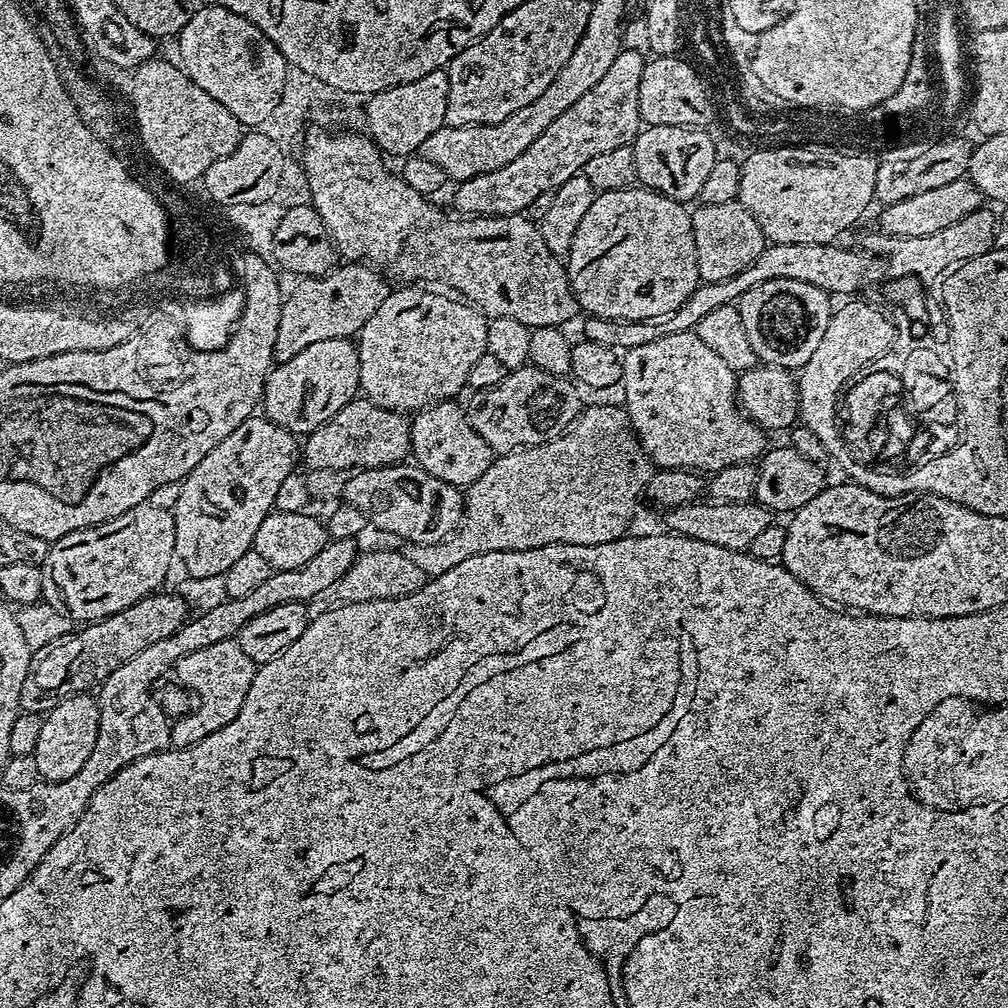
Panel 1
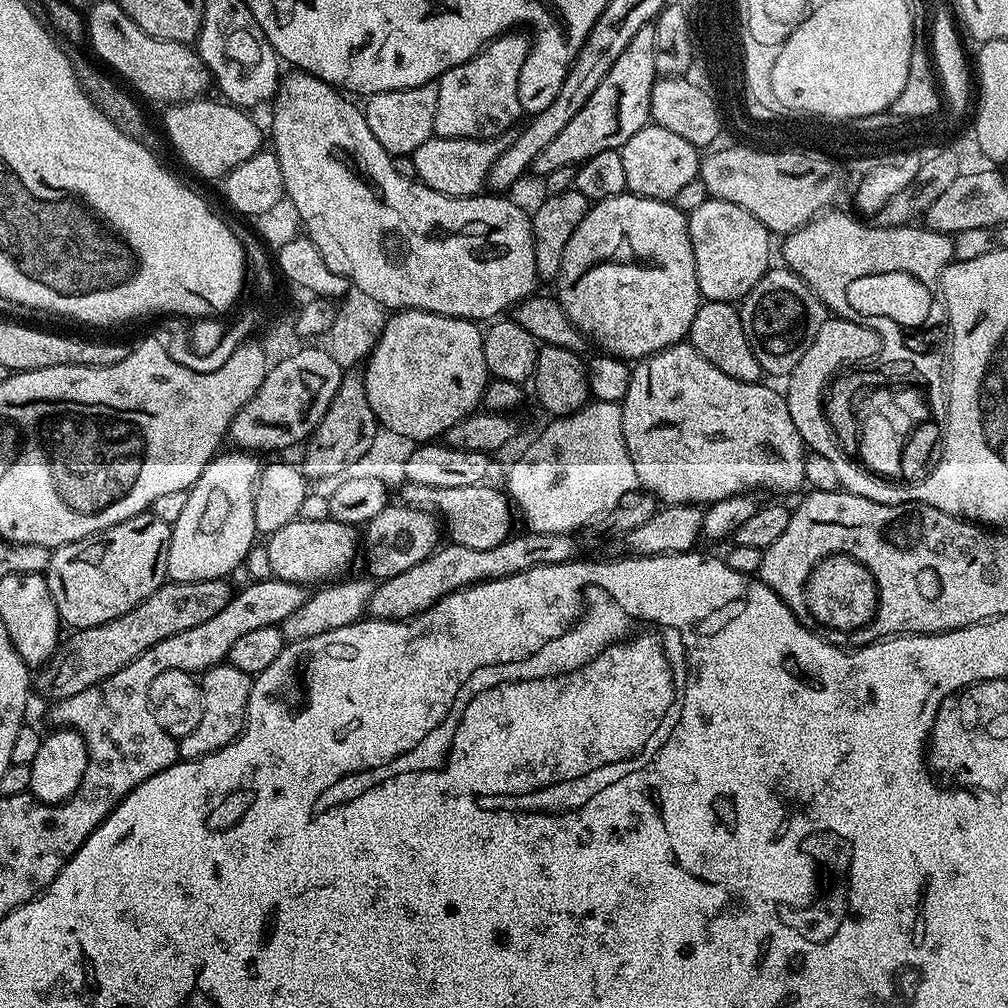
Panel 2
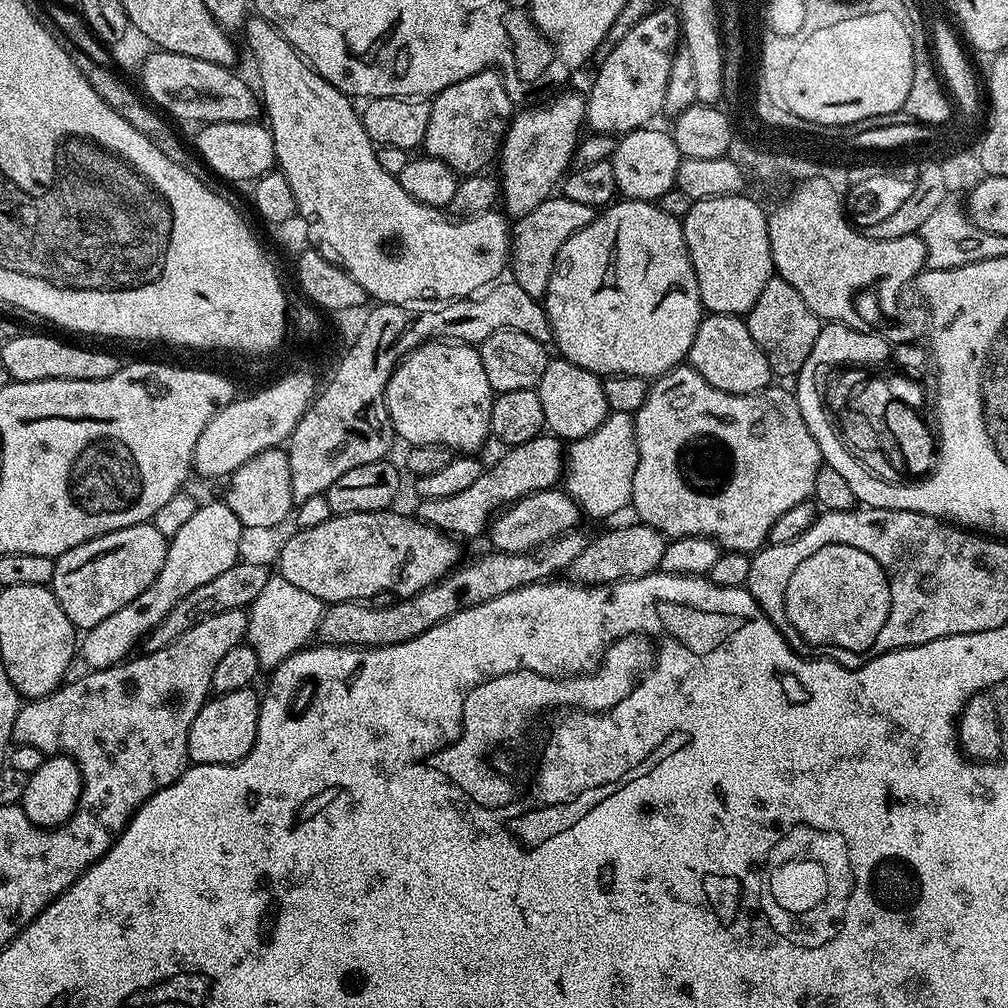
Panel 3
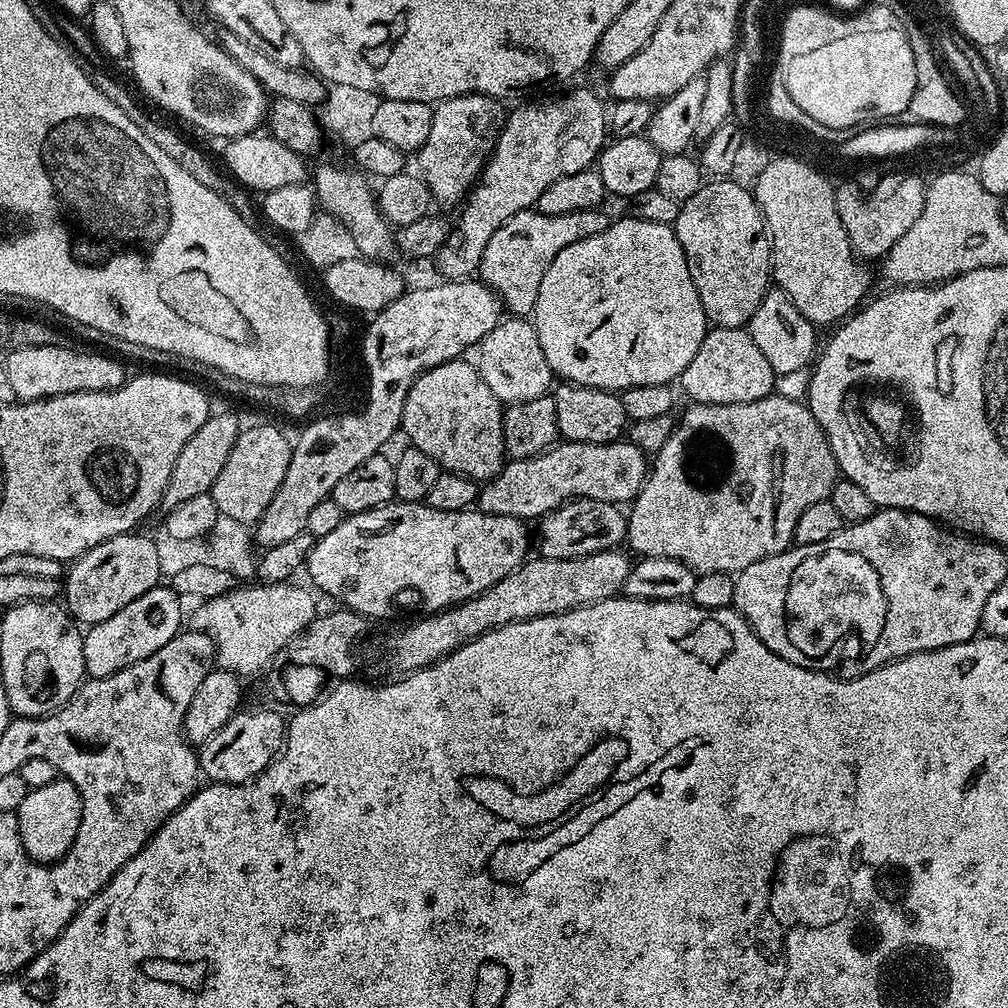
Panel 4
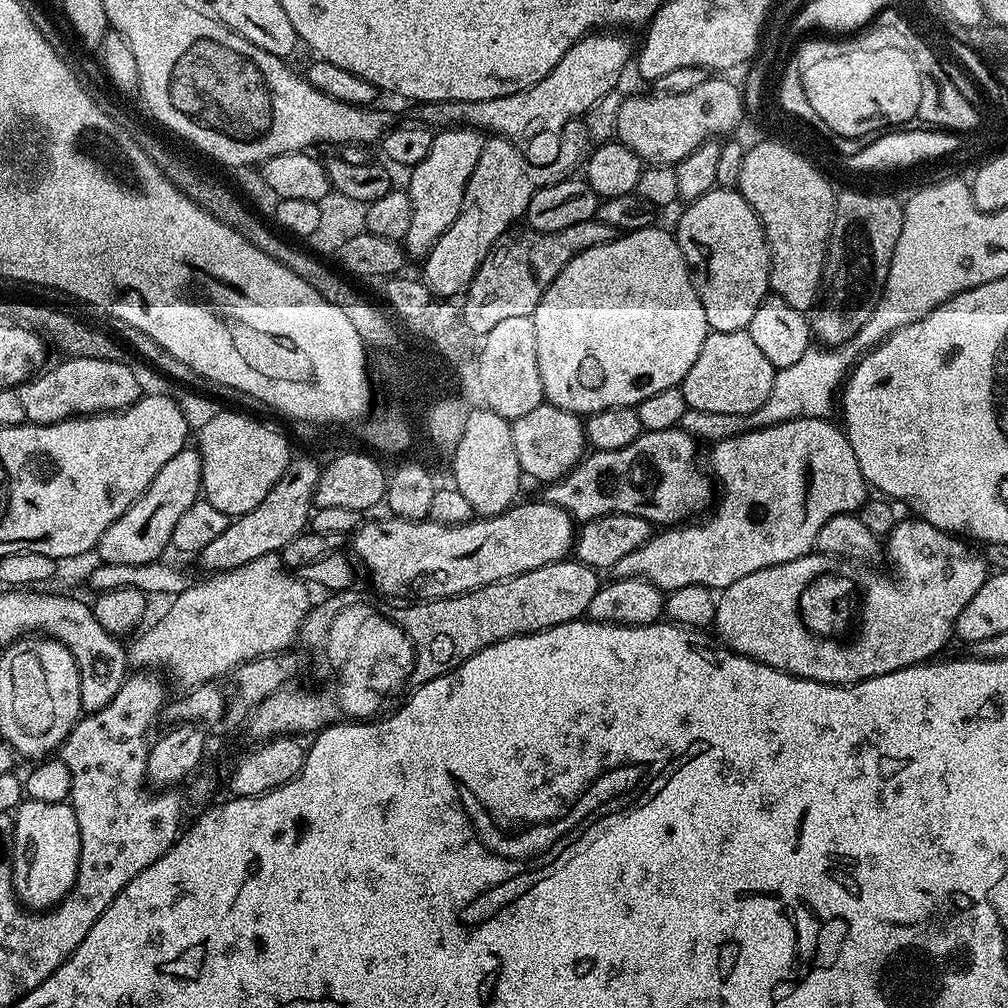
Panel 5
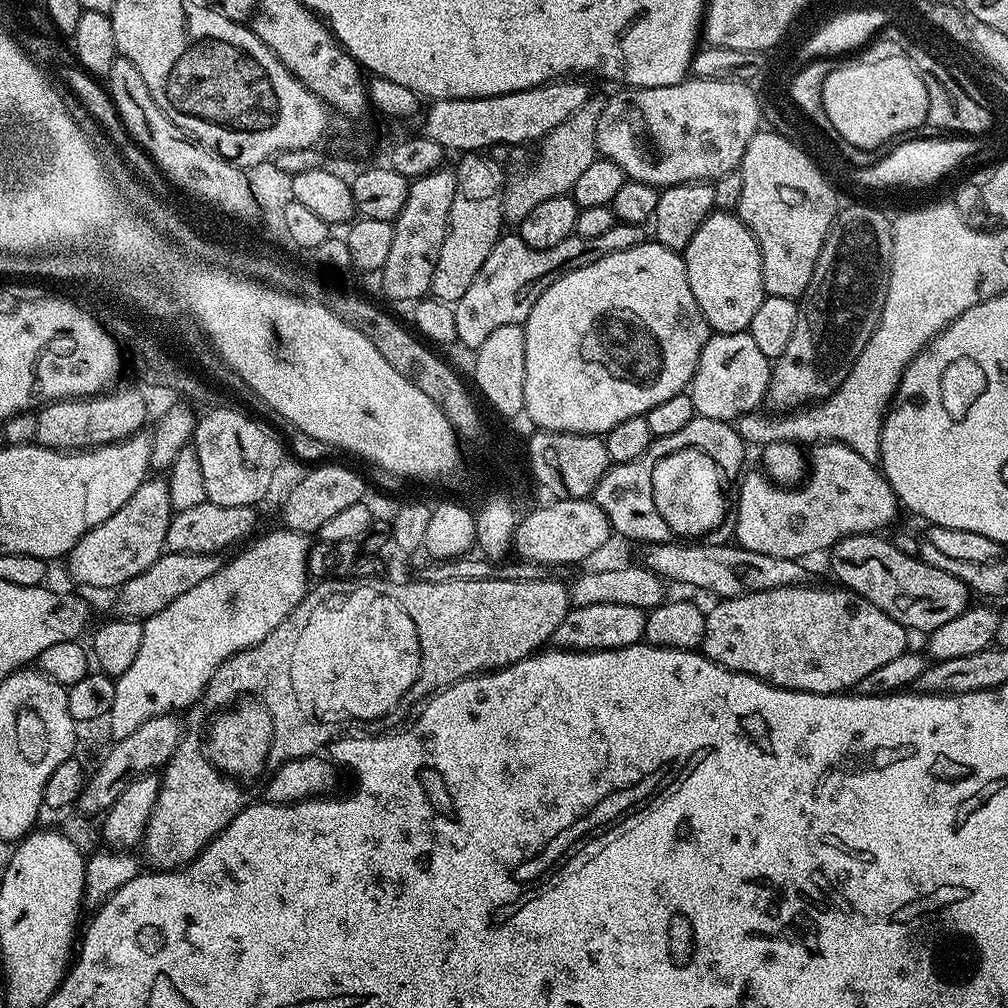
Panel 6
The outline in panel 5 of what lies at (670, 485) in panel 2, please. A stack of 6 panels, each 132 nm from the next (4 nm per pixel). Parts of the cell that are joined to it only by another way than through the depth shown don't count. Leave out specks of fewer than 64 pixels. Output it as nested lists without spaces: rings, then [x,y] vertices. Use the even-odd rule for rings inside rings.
[[[798,418],[715,441],[711,445],[711,475],[718,485],[718,499],[710,515],[704,518],[709,520],[701,519],[657,531],[642,546],[638,546],[638,550],[630,550],[626,558],[620,559],[611,568],[611,575],[618,580],[642,578],[658,586],[665,594],[691,584],[723,590],[738,582],[738,578],[754,574],[754,570],[807,556],[815,549],[818,530],[822,530],[830,518],[843,512],[859,513],[870,496],[870,485],[864,480],[858,458],[854,458],[854,450],[844,435],[843,427],[836,425],[835,428],[832,422],[828,418]]]

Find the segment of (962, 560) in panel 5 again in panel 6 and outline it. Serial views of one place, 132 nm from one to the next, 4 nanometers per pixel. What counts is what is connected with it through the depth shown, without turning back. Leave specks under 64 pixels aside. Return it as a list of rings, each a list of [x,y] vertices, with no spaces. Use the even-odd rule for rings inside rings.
[[[786,586],[716,602],[706,612],[706,634],[702,645],[704,655],[731,672],[750,674],[776,688],[831,696],[855,689],[866,674],[878,670],[878,666],[886,666],[886,662],[898,658],[898,654],[909,651],[909,629],[894,622],[894,618],[878,610],[878,606],[866,602],[866,598],[854,595],[843,586],[812,587]]]

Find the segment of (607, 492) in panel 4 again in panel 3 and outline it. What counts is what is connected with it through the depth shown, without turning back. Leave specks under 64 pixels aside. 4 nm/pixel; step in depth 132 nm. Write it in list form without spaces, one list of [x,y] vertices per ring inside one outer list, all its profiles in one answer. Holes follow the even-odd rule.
[[[541,434],[530,438],[530,442],[511,445],[508,452],[497,464],[488,464],[483,474],[467,490],[450,494],[450,498],[430,498],[420,500],[415,515],[424,523],[447,532],[453,538],[460,536],[481,536],[497,510],[528,496],[531,492],[541,492],[555,488],[561,483],[566,472],[566,448],[557,437]]]

